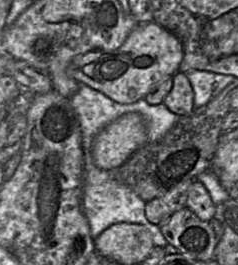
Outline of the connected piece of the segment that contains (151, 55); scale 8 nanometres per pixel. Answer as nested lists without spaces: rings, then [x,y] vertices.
[[[155,22],[138,24],[125,43],[115,51],[89,51],[75,57],[67,68],[69,76],[79,85],[85,84],[110,99],[131,104],[143,99],[156,83],[174,76],[184,58],[181,41],[170,31]]]

